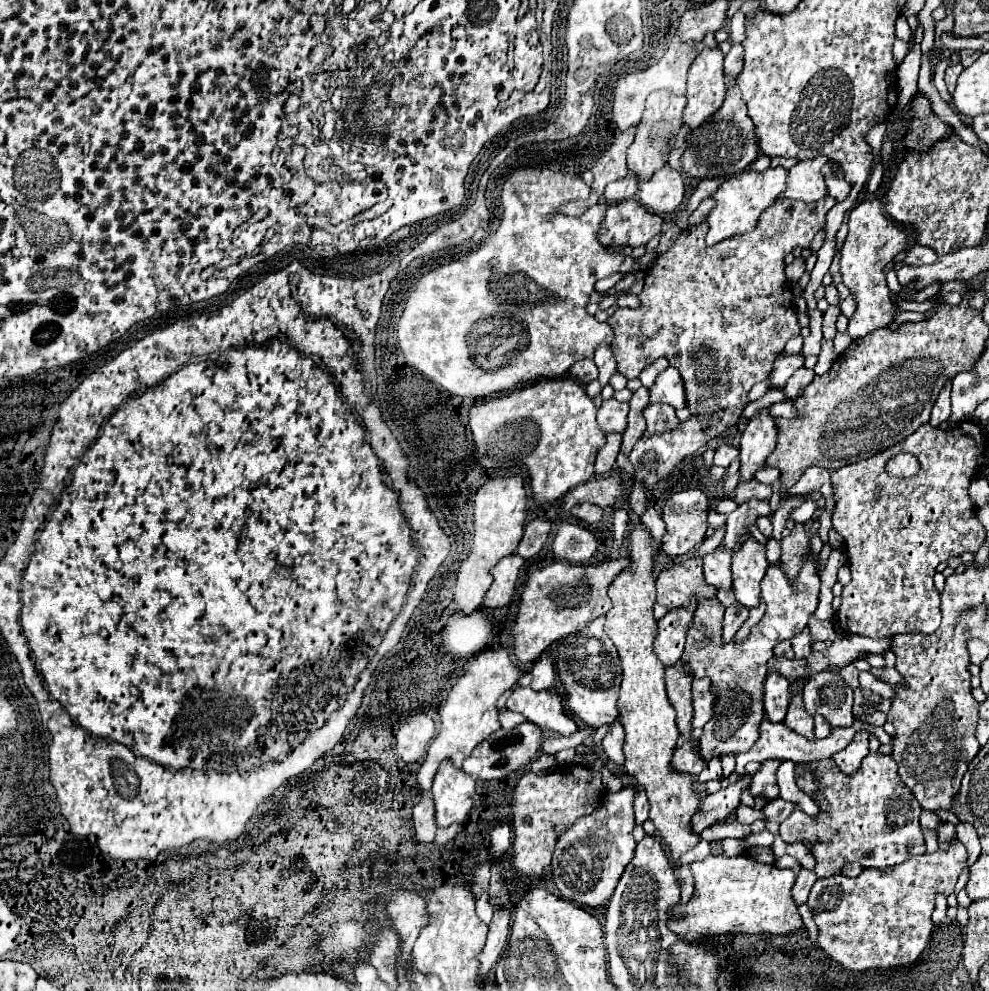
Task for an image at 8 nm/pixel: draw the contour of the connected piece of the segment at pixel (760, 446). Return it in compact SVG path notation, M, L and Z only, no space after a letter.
M761 410L759 414L751 416L743 436L741 436L741 468L739 468L739 482L753 480L755 472L767 466L767 456L775 448L775 424L773 416L769 416L767 410Z

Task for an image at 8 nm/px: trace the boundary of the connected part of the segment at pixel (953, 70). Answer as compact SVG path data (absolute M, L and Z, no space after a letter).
M961 62L951 64L951 66L945 70L945 84L947 84L949 92L953 92L953 90L955 90L955 82L957 82L957 79L963 70L964 68Z

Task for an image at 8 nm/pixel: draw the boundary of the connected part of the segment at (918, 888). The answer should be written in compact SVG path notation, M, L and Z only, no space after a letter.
M953 838L947 844L947 850L937 848L931 854L909 858L901 862L901 866L889 866L889 870L863 870L857 878L835 874L833 878L817 880L809 894L809 908L819 928L819 946L827 952L827 956L853 972L881 970L915 962L931 940L931 914L935 908L935 896L953 894L957 878L969 860L967 848L963 842L959 842L959 838Z

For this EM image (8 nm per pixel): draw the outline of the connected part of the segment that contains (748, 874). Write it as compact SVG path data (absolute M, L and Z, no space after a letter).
M709 856L691 864L695 894L687 904L677 904L669 912L667 926L681 938L695 942L699 936L719 936L731 932L745 934L793 934L805 924L791 896L795 872L761 864L749 856Z

